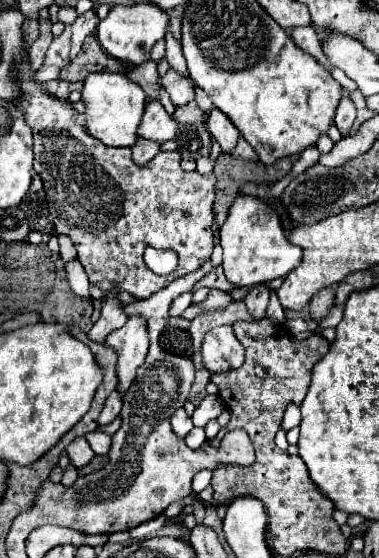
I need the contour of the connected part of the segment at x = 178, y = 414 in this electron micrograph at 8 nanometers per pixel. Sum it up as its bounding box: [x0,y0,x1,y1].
[170,408,194,438]

